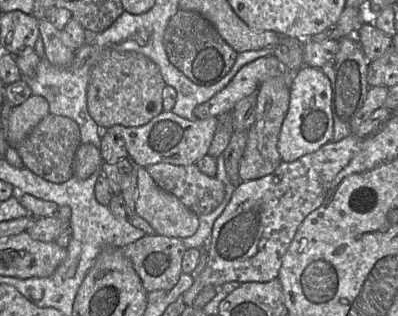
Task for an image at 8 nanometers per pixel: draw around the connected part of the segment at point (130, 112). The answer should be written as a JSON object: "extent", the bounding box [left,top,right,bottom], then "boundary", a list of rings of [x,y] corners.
{"extent":[87,50,166,130],"boundary":[[[104,50],[102,58],[93,66],[87,87],[87,107],[90,116],[102,130],[114,125],[142,126],[163,111],[166,83],[159,66],[147,56],[133,51]]]}

